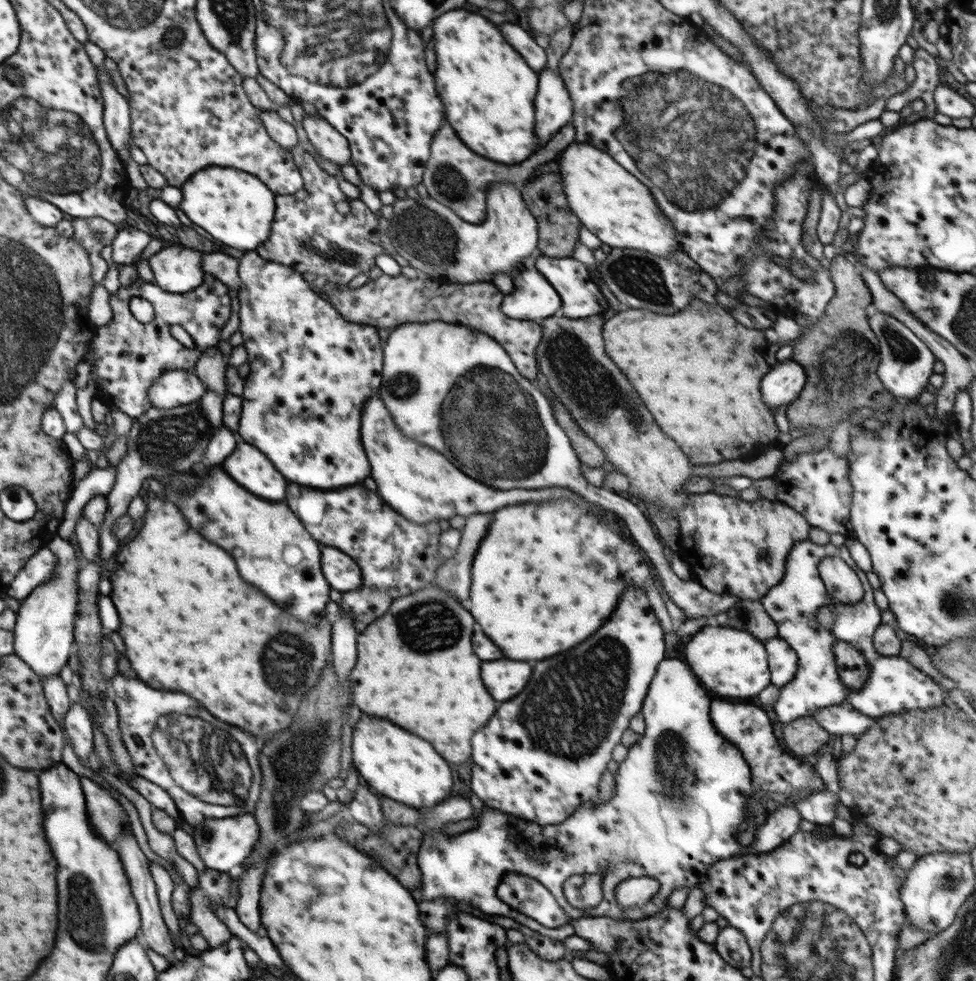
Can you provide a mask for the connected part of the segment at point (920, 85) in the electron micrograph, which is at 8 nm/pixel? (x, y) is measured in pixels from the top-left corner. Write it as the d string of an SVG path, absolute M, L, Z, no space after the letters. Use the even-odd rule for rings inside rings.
M922 47L914 52L914 59L911 63L916 71L916 79L905 91L890 96L886 101L885 110L900 112L906 105L917 99L925 102L925 109L919 117L932 119L937 112L933 94L939 85L940 76L944 75L944 70L939 68L938 58L932 56Z

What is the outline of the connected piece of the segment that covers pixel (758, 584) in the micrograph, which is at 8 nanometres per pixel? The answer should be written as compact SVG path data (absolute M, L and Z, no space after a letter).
M716 492L690 493L686 504L676 510L680 523L680 553L689 564L693 580L719 595L734 595L739 600L760 600L776 586L786 568L790 550L798 542L809 540L812 526L799 512L778 500L758 499L753 503Z

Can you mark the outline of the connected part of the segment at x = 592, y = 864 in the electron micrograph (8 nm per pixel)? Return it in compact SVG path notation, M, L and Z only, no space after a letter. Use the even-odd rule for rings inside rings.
M670 658L670 660L664 659L662 660L662 664L658 665L656 675L649 684L648 692L644 699L641 711L645 720L644 734L641 735L636 744L633 744L632 747L628 748L629 751L627 757L619 764L618 772L614 776L616 778L616 794L610 798L610 802L606 802L606 804L598 806L596 806L596 804L588 804L588 802L586 802L586 804L582 804L578 807L578 810L574 812L574 816L570 816L568 820L564 820L564 822L561 822L560 824L550 824L548 826L544 826L544 828L534 822L522 820L512 814L506 814L505 812L500 812L499 810L484 805L484 813L482 813L480 817L474 817L474 819L478 821L478 826L472 830L465 831L464 833L460 833L456 836L447 835L445 833L424 833L423 841L417 856L418 866L422 875L421 887L424 900L454 898L454 900L460 900L460 902L468 904L470 908L480 908L484 914L510 916L510 918L514 918L516 922L520 922L523 926L535 930L540 934L549 934L553 939L563 940L568 938L568 936L574 936L575 929L570 922L580 918L596 918L604 916L612 918L612 920L618 920L618 922L624 922L624 920L639 921L647 919L650 916L654 916L656 913L658 914L664 906L666 906L666 902L670 894L672 894L676 888L692 889L704 880L703 876L707 873L707 868L711 864L714 864L719 860L726 860L740 856L739 852L742 850L743 846L738 842L737 836L742 831L742 828L738 828L738 826L741 826L745 820L744 806L746 806L747 801L750 798L750 794L753 792L753 786L751 785L751 770L748 770L748 764L746 764L743 754L740 754L740 750L738 750L738 748L734 748L732 744L728 744L728 742L722 738L722 735L714 728L712 722L710 722L711 718L708 718L708 714L710 714L710 696L708 696L708 692L700 686L700 682L698 682L698 678L694 676L694 672L690 672L690 668L688 668L682 660L674 660L674 658ZM664 778L684 778L686 782L684 782L684 784L678 784L678 786L670 786ZM518 870L520 870L520 874L532 877L536 882L544 885L545 888L556 898L558 905L562 908L562 911L569 919L567 924L560 926L560 928L554 928L553 930L548 931L547 927L542 926L540 922L513 910L510 906L502 902L496 892L496 886L502 882L502 878L504 878L504 876L508 876L508 874L518 874ZM598 873L601 873L603 876L602 896L604 898L602 898L602 902L600 902L598 906L594 906L594 908L574 908L574 906L571 906L570 902L567 902L563 894L562 886L566 880L568 880L570 876L574 876L574 874L580 874L580 876L582 876L585 874ZM629 877L654 877L656 878L656 881L660 883L660 890L658 890L658 894L654 894L654 896L650 898L650 902L646 902L644 906L636 906L636 908L630 908L630 910L620 910L620 908L618 908L618 900L616 900L616 886L629 880Z

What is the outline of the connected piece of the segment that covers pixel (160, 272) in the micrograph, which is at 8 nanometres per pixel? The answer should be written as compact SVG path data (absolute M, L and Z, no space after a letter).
M169 243L148 260L158 286L166 292L189 295L204 281L202 256L198 250Z

